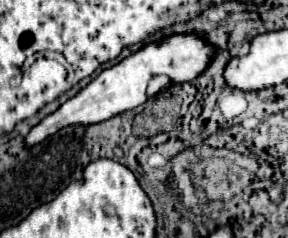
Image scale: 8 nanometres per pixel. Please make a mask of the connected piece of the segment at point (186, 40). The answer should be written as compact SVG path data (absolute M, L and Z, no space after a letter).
M186 32L186 34L172 34L162 38L160 42L150 42L142 46L138 52L130 54L128 58L120 60L118 64L102 70L86 88L82 88L74 98L64 102L54 114L46 116L38 126L30 130L26 136L26 144L34 146L44 142L48 136L56 134L64 126L72 124L96 124L108 118L114 118L116 114L122 114L126 110L138 108L148 100L146 86L152 74L166 74L174 82L192 82L196 80L212 62L216 56L214 44L208 40L202 32Z

